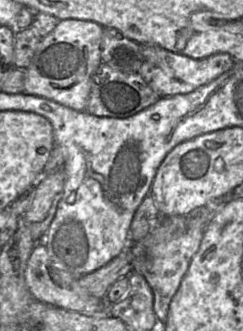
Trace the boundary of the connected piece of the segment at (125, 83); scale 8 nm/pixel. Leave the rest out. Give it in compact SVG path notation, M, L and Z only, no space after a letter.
M102 62L92 79L86 111L100 117L127 118L150 107L159 99L160 96L138 73L125 73Z

